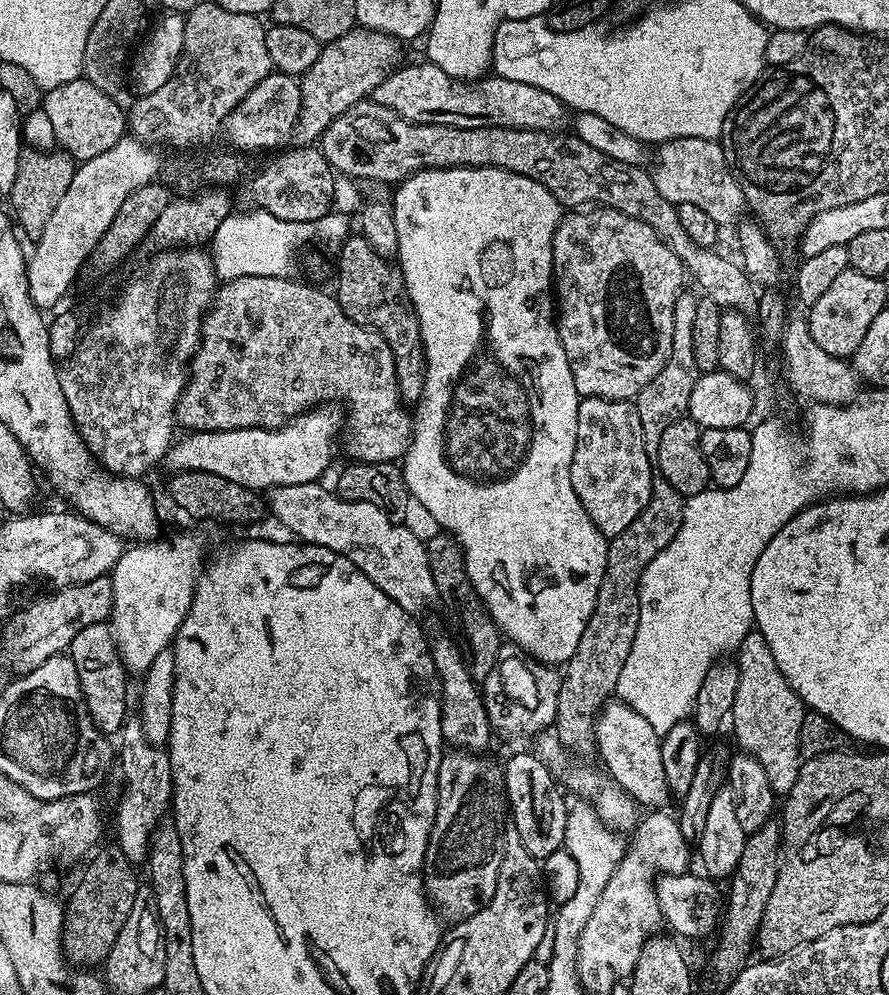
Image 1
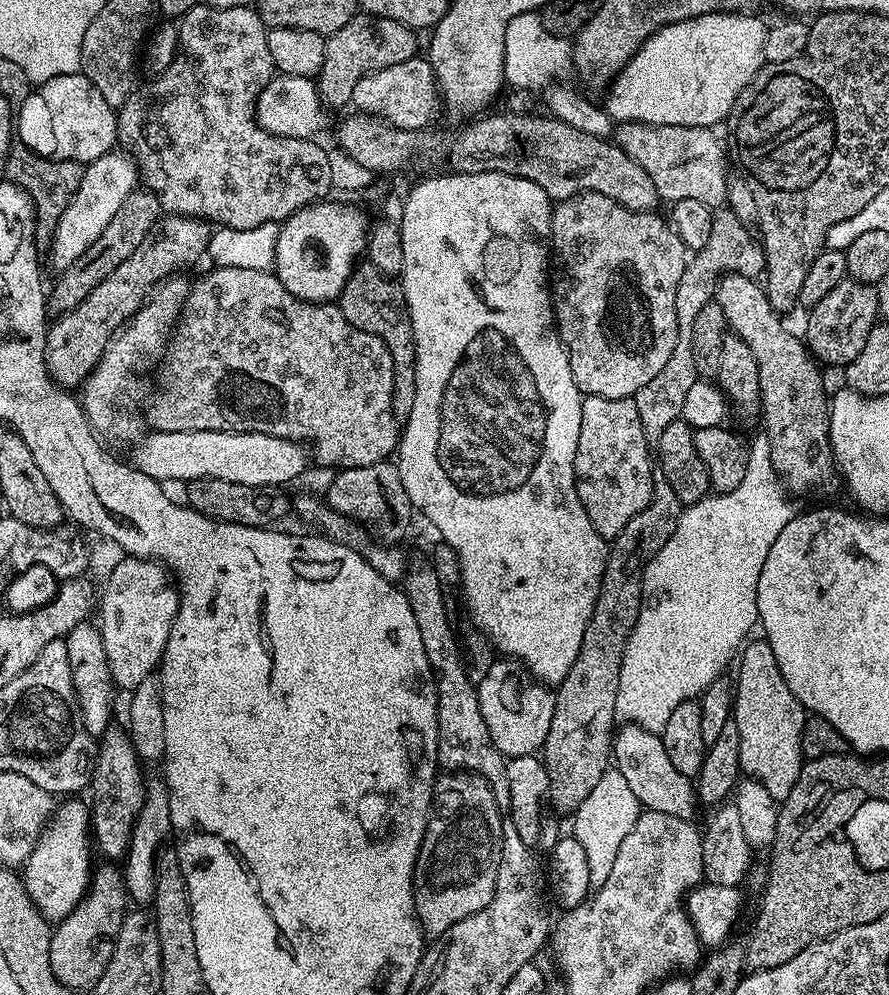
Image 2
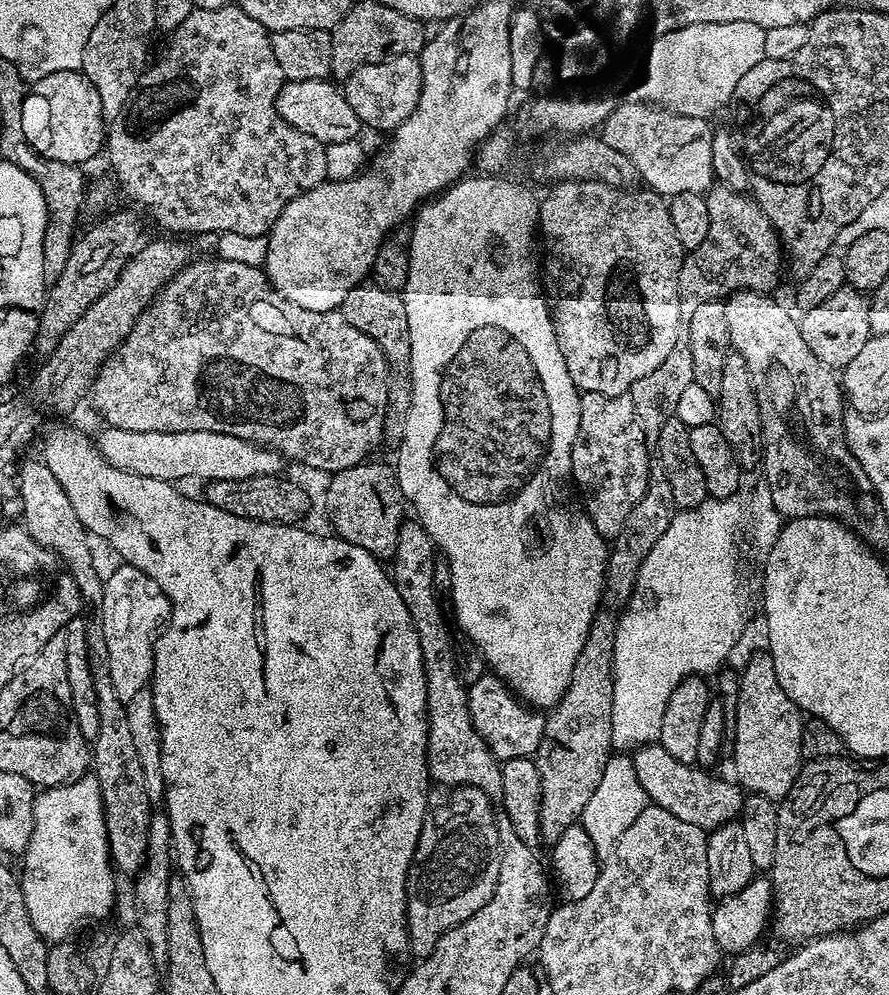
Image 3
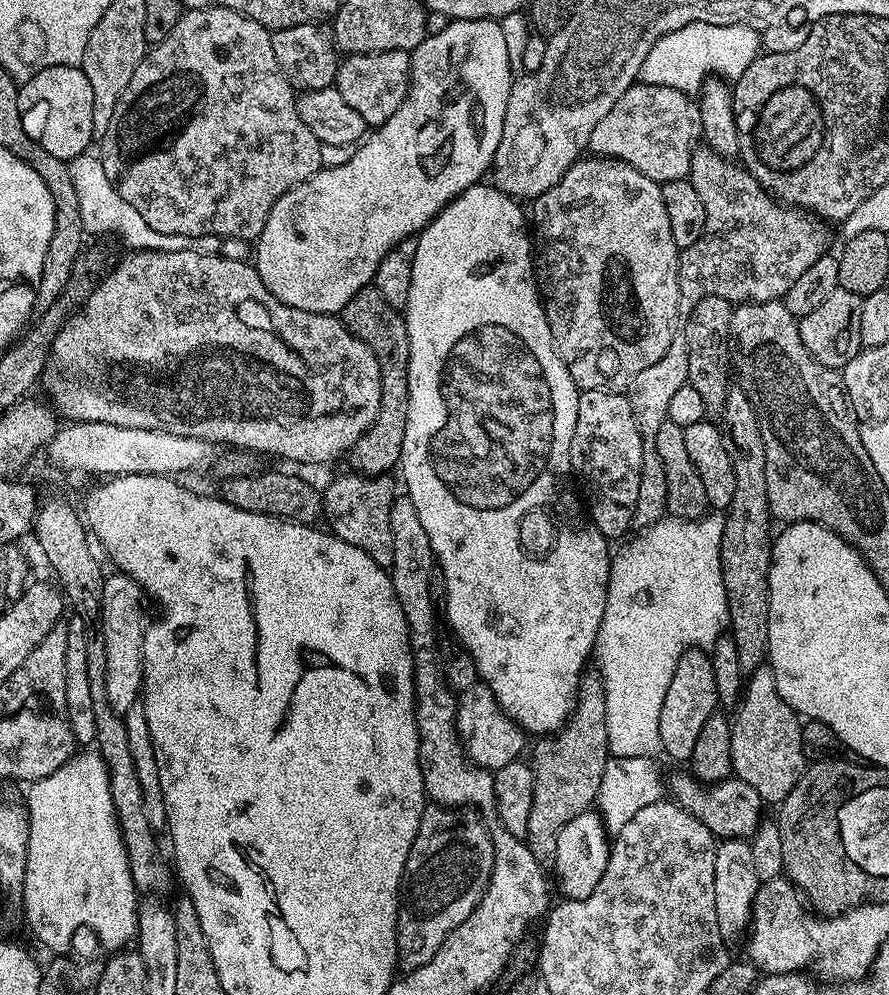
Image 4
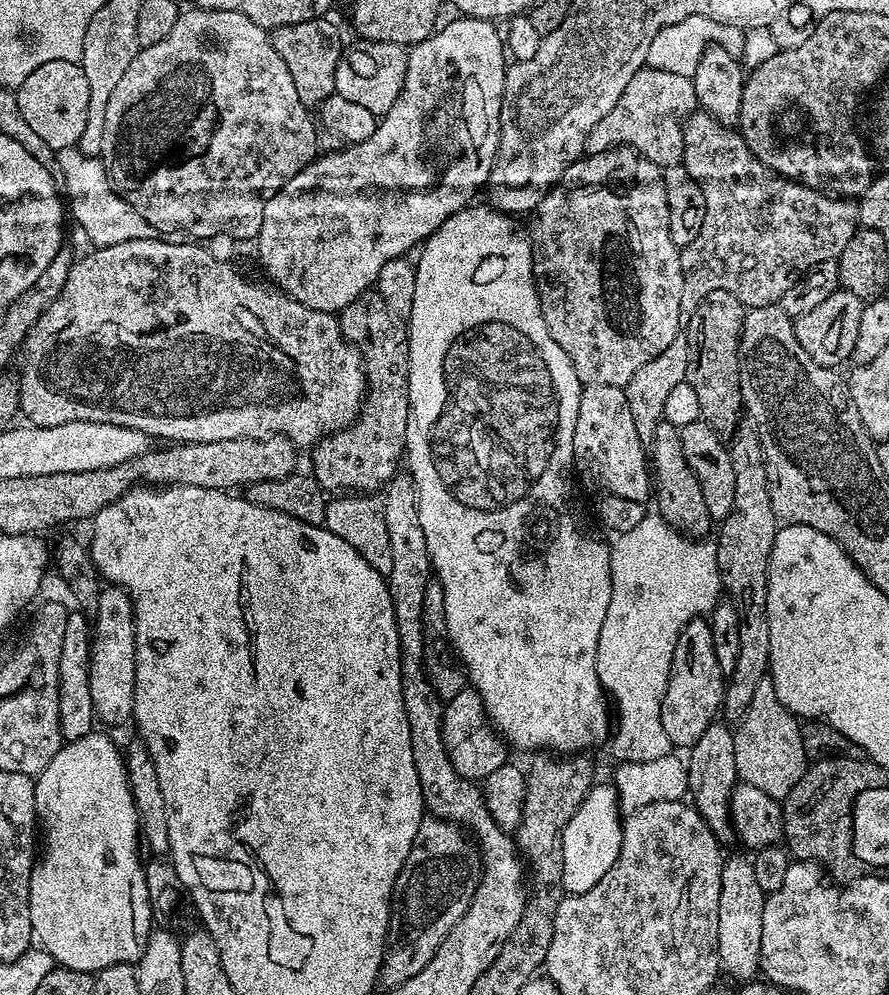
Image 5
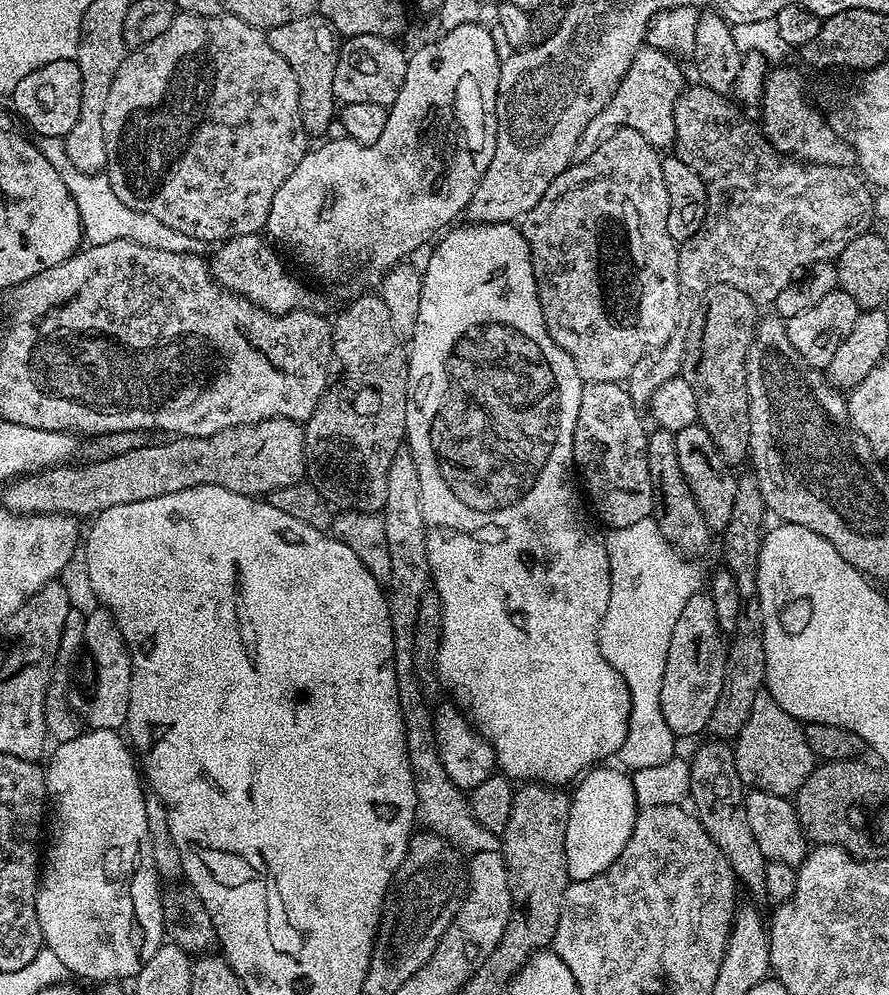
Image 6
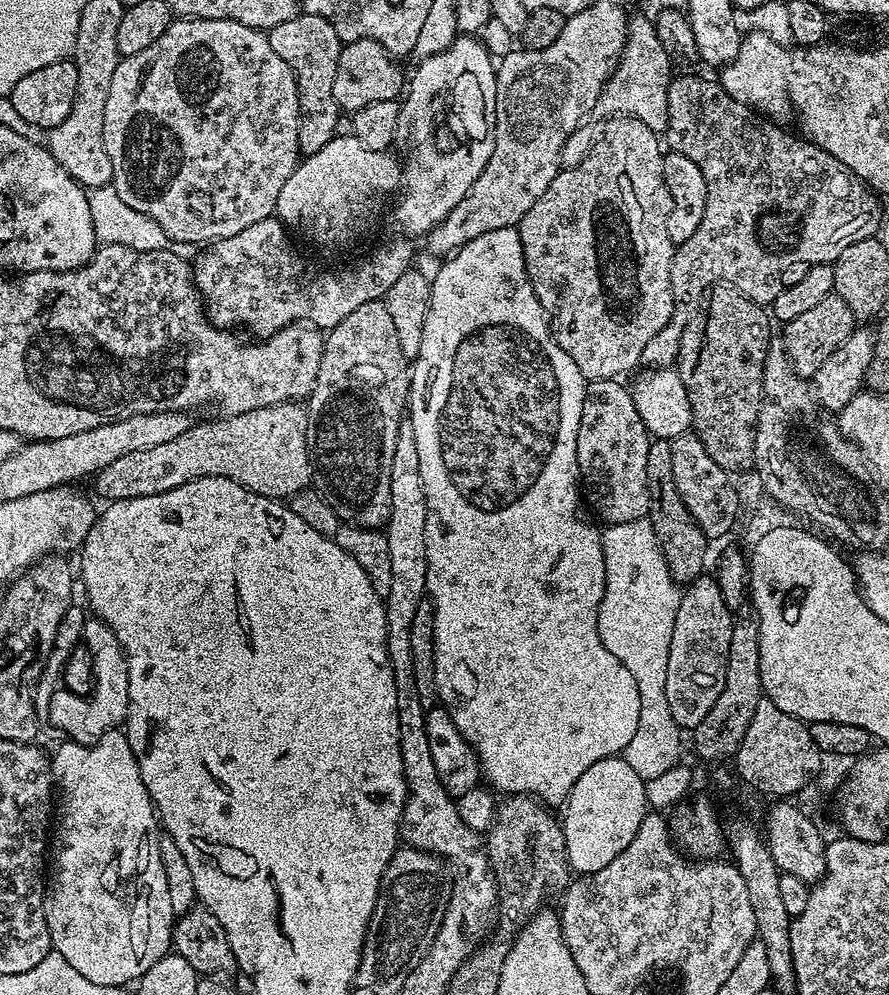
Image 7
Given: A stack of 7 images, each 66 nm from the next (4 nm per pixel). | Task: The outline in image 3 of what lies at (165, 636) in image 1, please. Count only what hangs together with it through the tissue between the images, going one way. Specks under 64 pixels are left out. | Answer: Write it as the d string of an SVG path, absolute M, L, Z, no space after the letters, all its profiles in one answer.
M121 563L119 567L104 580L99 618L102 622L100 632L106 638L106 650L110 654L110 682L114 682L114 694L126 702L134 698L138 690L149 687L156 637L172 614L172 603L154 578L132 564Z

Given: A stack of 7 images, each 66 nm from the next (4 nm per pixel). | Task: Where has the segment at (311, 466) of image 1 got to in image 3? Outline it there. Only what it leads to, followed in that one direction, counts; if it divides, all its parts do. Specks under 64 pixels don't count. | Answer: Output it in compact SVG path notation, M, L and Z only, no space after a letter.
M105 427L104 433L98 436L100 453L118 470L126 470L130 474L138 474L142 478L158 478L169 482L181 482L193 476L199 482L209 480L229 480L230 478L254 478L255 476L275 476L281 471L280 453L273 452L248 440L234 438L230 434L214 434L213 432L139 432L138 430L118 430Z

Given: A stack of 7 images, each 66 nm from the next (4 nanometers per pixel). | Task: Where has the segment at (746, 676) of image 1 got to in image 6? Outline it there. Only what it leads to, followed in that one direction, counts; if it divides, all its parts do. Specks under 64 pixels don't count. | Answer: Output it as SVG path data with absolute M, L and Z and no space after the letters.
M761 690L754 698L754 710L750 710L750 718L746 718L746 726L734 737L734 751L736 753L736 769L742 778L742 782L749 789L757 792L769 792L779 796L795 797L796 792L806 782L806 778L812 776L812 769L817 767L818 761L815 754L806 746L806 734L801 721L795 720L774 698Z

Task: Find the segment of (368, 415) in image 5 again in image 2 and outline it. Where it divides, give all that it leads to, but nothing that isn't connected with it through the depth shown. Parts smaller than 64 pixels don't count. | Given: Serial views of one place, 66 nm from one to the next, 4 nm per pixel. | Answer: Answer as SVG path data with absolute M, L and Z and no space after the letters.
M360 262L353 268L346 286L341 290L338 303L344 317L358 330L366 330L378 338L390 350L394 362L394 386L392 387L392 415L397 421L407 421L414 410L416 393L416 339L404 301L403 287L393 277L384 276L372 263Z

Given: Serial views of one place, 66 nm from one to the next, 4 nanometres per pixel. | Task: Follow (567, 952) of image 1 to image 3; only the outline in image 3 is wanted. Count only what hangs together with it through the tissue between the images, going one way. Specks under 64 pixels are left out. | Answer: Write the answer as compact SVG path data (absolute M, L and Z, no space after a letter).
M614 754L606 762L606 770L602 770L602 778L598 782L598 790L594 790L594 794L590 797L590 802L586 802L586 810L582 810L579 823L586 830L586 834L590 838L590 842L594 846L597 857L607 858L614 850L614 846L622 838L622 834L626 834L628 827L634 822L634 818L638 818L638 814L642 814L642 810L649 807L650 801L646 790L642 790L642 782L638 782L638 774L632 765L632 757L628 754Z

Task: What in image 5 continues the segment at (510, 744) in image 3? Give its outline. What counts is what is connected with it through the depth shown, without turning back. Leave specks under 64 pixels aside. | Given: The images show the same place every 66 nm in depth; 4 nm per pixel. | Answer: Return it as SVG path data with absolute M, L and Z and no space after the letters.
M464 686L461 692L447 697L442 714L442 742L446 746L446 754L454 766L454 770L462 778L473 782L482 782L498 766L509 763L509 745L505 744L500 733L492 727L488 716L484 713L484 703L475 688Z

